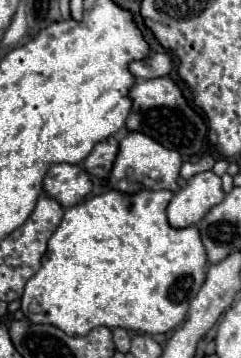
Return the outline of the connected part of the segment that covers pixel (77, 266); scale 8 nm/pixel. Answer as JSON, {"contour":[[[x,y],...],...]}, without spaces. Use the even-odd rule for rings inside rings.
{"contour":[[[109,190],[101,196],[93,196],[77,206],[71,206],[65,210],[63,220],[59,224],[59,228],[53,232],[53,236],[47,242],[47,254],[43,256],[43,264],[39,268],[39,272],[27,282],[23,298],[21,298],[21,310],[25,314],[25,318],[29,318],[35,324],[51,324],[59,330],[63,330],[65,334],[71,336],[85,336],[89,334],[93,328],[97,326],[105,326],[105,328],[125,328],[125,330],[139,330],[145,334],[167,334],[171,330],[175,330],[179,324],[185,320],[189,302],[195,298],[195,294],[199,292],[199,288],[203,286],[203,278],[205,278],[205,268],[207,268],[207,254],[203,250],[201,238],[199,238],[199,230],[195,226],[189,228],[171,228],[165,216],[165,208],[171,200],[171,192],[169,190],[141,190],[135,196],[121,196],[115,190]]]}

